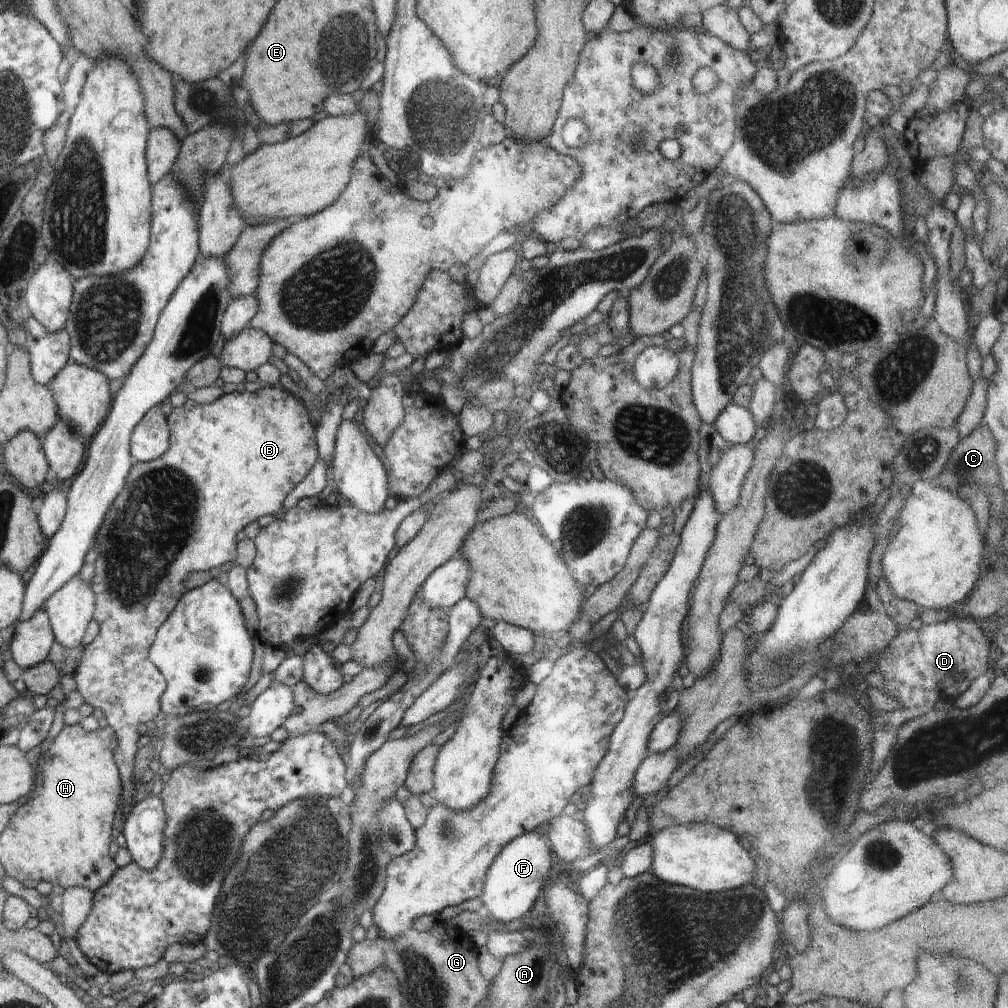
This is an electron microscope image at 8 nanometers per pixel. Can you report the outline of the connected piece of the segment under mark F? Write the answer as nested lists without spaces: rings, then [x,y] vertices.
[[[542,829],[517,836],[500,851],[488,867],[483,894],[480,896],[483,900],[482,906],[493,916],[494,921],[502,924],[519,922],[522,916],[534,906],[540,890],[548,883],[552,852],[549,840]]]

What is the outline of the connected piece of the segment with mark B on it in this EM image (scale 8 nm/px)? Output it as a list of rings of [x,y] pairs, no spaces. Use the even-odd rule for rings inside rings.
[[[261,385],[260,388],[253,393],[244,390],[243,392],[234,391],[233,393],[224,393],[221,397],[212,403],[196,403],[196,406],[191,410],[184,407],[172,408],[171,414],[167,416],[167,423],[170,434],[170,448],[168,452],[164,452],[160,458],[152,460],[152,462],[138,462],[136,468],[131,468],[132,476],[127,476],[128,488],[124,488],[124,492],[120,492],[120,496],[116,498],[116,504],[111,504],[108,511],[108,520],[104,520],[104,528],[100,528],[100,540],[96,540],[98,544],[98,560],[96,560],[96,574],[92,578],[91,585],[95,589],[95,594],[100,598],[100,604],[96,604],[96,622],[100,624],[100,630],[97,637],[86,645],[83,650],[80,665],[75,669],[73,674],[74,682],[76,683],[78,694],[84,698],[84,702],[100,708],[104,713],[104,719],[110,727],[115,729],[116,736],[119,737],[119,746],[115,750],[115,760],[119,765],[119,772],[123,777],[123,799],[124,806],[129,804],[134,798],[136,792],[136,784],[134,779],[134,754],[136,754],[136,742],[138,742],[138,724],[146,722],[146,720],[157,721],[158,716],[162,713],[160,699],[164,690],[166,690],[166,681],[164,675],[152,664],[150,660],[150,646],[154,642],[156,630],[162,626],[162,623],[170,616],[174,610],[176,603],[180,597],[186,592],[184,588],[184,579],[195,572],[206,572],[211,568],[216,568],[226,562],[232,562],[237,557],[236,534],[243,528],[264,516],[265,514],[276,514],[282,508],[284,498],[292,492],[292,489],[312,470],[312,466],[316,464],[317,442],[315,441],[315,430],[310,423],[307,407],[292,396],[286,390],[281,388]]]

